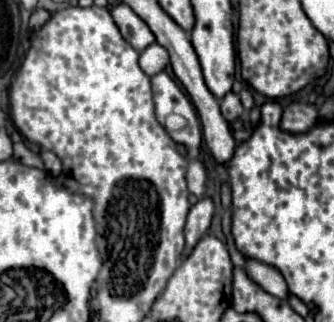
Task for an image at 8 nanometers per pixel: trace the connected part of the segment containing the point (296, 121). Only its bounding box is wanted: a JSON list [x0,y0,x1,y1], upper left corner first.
[282,104,318,134]

